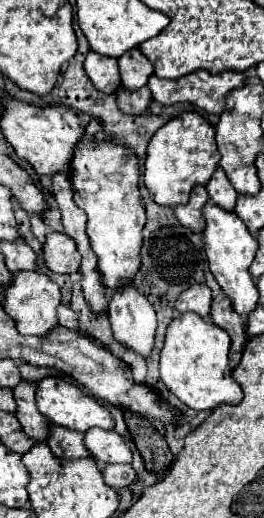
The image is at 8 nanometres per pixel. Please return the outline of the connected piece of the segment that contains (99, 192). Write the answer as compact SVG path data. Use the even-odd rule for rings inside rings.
M85 136L77 144L71 162L73 200L87 214L87 236L97 256L97 270L103 278L103 286L115 292L125 282L133 280L139 272L141 260L141 230L145 226L145 208L139 196L139 162L125 146L113 146L113 142L91 142Z

